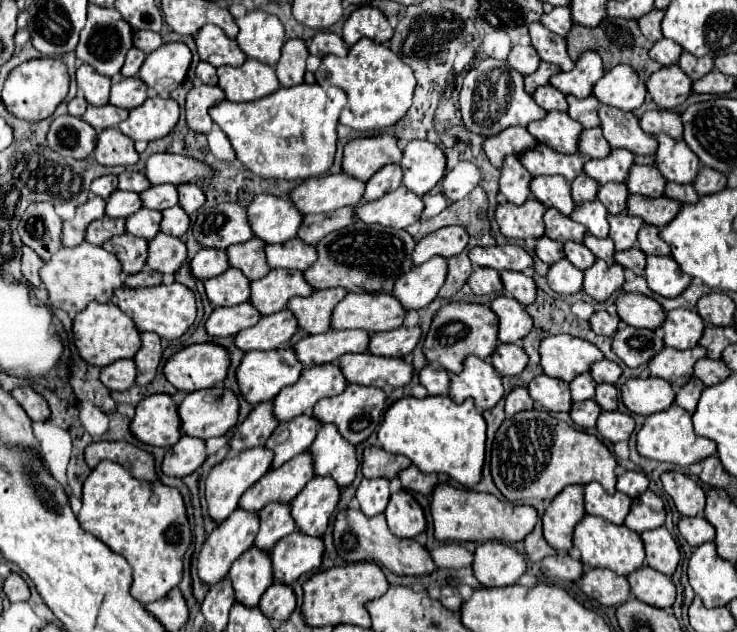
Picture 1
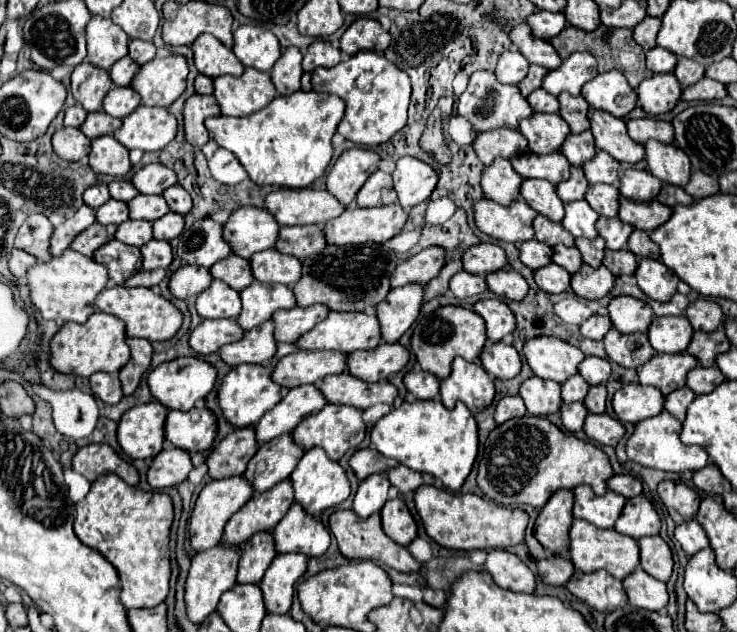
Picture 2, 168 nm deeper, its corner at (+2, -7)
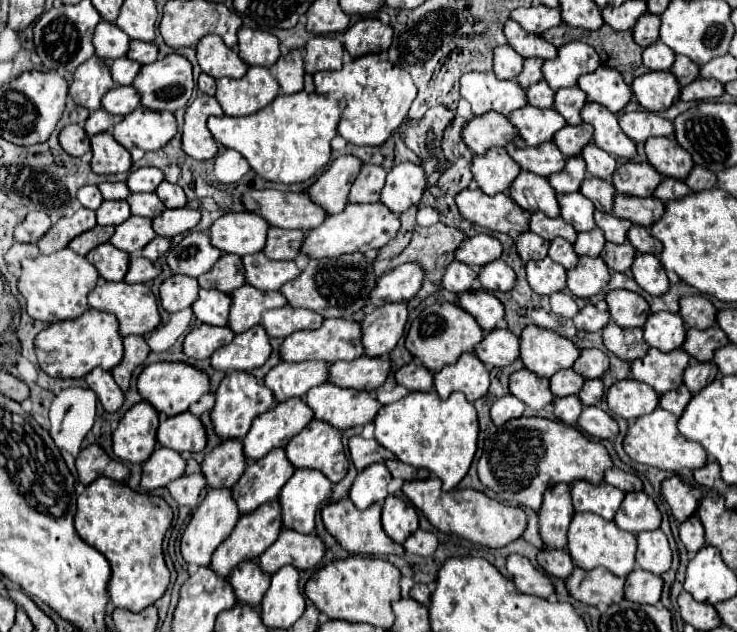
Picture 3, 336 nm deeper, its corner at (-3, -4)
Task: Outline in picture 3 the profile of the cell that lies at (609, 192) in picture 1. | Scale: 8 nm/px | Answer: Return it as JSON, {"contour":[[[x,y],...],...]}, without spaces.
{"contour":[[[589,177],[583,181],[581,189],[579,189],[587,199],[593,201],[593,205],[599,209],[599,211],[605,211],[605,213],[611,213],[613,211],[613,201],[615,201],[615,187],[611,185],[611,181],[605,181],[605,179],[595,179],[595,177]]]}

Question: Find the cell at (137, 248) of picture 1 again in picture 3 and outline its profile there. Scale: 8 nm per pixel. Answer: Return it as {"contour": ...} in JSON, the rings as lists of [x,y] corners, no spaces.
{"contour":[[[103,243],[85,255],[93,263],[105,281],[123,281],[129,271],[129,253],[117,249],[111,243]]]}

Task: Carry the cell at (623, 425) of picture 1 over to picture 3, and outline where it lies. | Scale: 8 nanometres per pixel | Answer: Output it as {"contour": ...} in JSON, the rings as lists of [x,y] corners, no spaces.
{"contour":[[[583,407],[583,413],[577,421],[577,425],[595,439],[609,439],[613,441],[619,435],[619,425],[613,417],[609,417],[599,407]]]}

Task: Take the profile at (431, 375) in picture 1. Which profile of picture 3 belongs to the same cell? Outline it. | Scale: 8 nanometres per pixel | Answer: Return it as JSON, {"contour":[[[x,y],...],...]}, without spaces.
{"contour":[[[415,361],[401,367],[401,369],[397,369],[395,377],[397,377],[397,383],[407,387],[409,391],[427,393],[427,391],[433,389],[433,373],[425,365],[415,363]]]}

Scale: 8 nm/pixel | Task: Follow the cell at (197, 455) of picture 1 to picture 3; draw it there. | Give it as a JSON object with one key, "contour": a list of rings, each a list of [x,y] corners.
{"contour":[[[157,447],[143,465],[141,487],[145,491],[155,491],[159,487],[165,487],[169,481],[173,481],[185,473],[185,465],[187,463],[181,457],[181,453],[177,453],[169,447]]]}

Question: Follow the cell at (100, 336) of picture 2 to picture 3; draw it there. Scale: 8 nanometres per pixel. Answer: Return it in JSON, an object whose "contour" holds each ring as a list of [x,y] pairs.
{"contour":[[[89,309],[81,317],[71,321],[57,321],[43,329],[35,339],[37,359],[41,371],[51,377],[85,377],[91,369],[103,367],[111,371],[123,359],[123,341],[119,333],[119,323],[111,313]]]}

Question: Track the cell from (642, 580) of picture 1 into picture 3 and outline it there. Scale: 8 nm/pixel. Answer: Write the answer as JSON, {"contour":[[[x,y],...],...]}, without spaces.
{"contour":[[[635,569],[625,581],[625,599],[643,605],[659,605],[663,593],[663,579],[643,569]]]}

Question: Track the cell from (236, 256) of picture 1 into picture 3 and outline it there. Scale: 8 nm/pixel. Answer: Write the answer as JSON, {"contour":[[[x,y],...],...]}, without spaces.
{"contour":[[[223,255],[219,263],[213,265],[211,271],[199,277],[199,287],[203,289],[219,289],[231,293],[233,289],[243,287],[245,273],[243,273],[243,259],[239,255]]]}

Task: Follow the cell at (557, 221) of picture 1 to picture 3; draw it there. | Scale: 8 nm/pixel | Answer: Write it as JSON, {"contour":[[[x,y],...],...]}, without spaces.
{"contour":[[[535,211],[531,215],[531,231],[537,233],[537,235],[541,235],[547,241],[553,241],[555,237],[563,237],[569,243],[573,243],[575,237],[577,237],[577,231],[571,225],[567,225],[561,217],[551,219],[551,217],[547,217],[541,211]]]}

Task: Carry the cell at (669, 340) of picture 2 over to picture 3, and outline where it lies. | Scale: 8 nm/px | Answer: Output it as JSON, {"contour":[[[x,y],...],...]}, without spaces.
{"contour":[[[659,311],[651,313],[645,327],[645,341],[649,347],[655,347],[659,351],[675,351],[681,349],[685,337],[687,337],[687,327],[679,313],[669,313],[669,311]]]}

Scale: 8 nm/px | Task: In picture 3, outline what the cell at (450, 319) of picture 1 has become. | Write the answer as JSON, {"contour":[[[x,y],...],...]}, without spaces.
{"contour":[[[435,303],[431,307],[425,307],[421,315],[411,323],[411,329],[405,339],[405,347],[417,357],[427,369],[433,373],[441,371],[445,365],[451,365],[459,359],[461,353],[471,353],[477,343],[483,341],[483,329],[477,325],[475,317],[467,315],[465,309],[461,309],[455,303]]]}

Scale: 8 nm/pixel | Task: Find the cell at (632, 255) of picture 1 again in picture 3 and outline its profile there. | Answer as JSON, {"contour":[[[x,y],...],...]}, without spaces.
{"contour":[[[627,241],[623,245],[615,245],[615,243],[607,243],[603,253],[601,253],[601,259],[607,263],[607,267],[611,267],[613,271],[627,271],[633,261],[635,261],[635,255],[637,251],[633,249],[633,245]]]}

